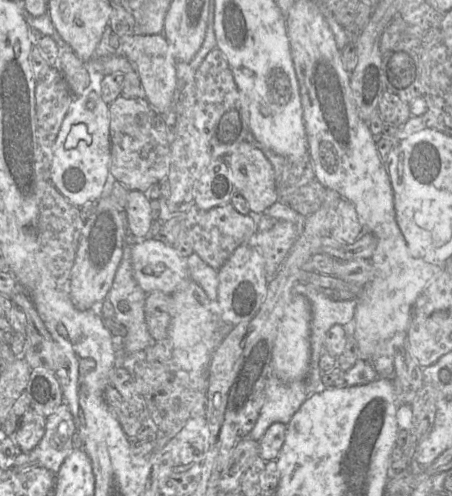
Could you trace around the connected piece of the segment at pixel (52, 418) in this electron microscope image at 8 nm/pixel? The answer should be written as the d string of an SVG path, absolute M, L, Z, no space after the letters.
M63 402L52 415L46 417L45 433L29 455L41 467L56 475L65 459L72 452L72 437L76 425L68 405Z

